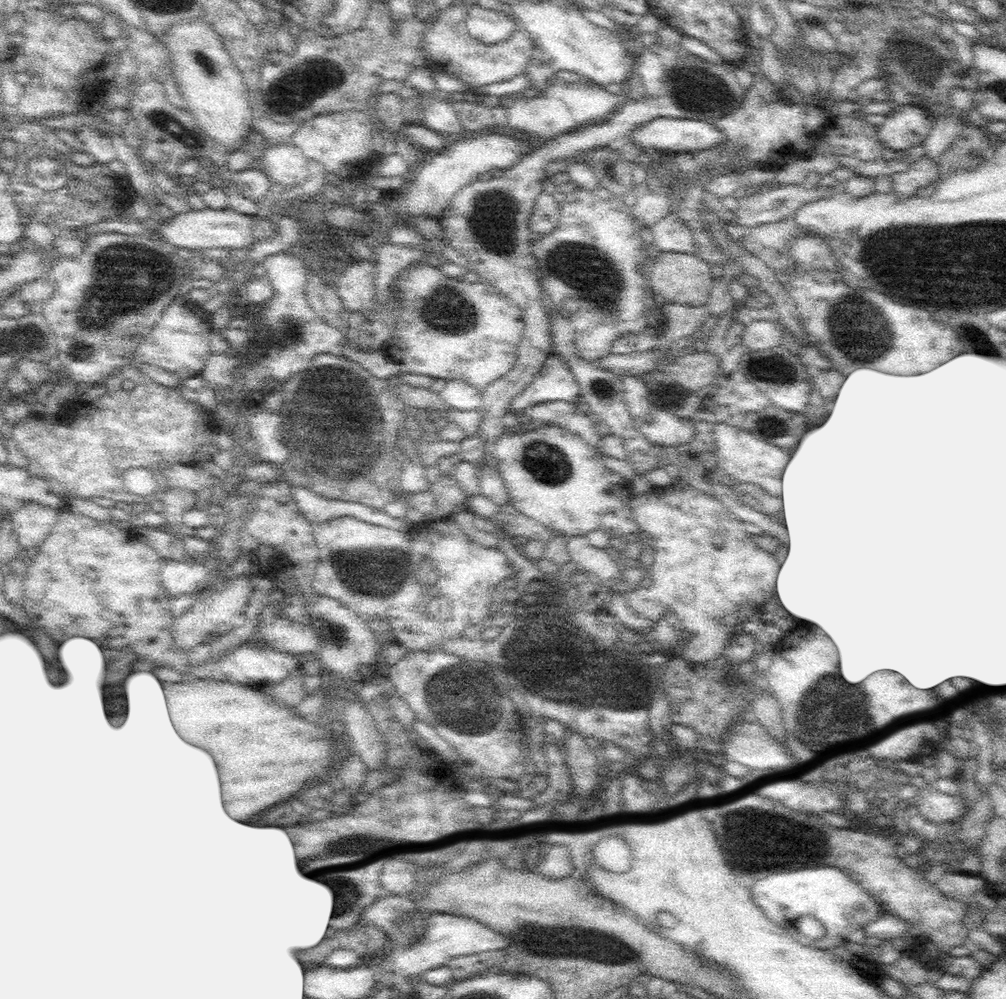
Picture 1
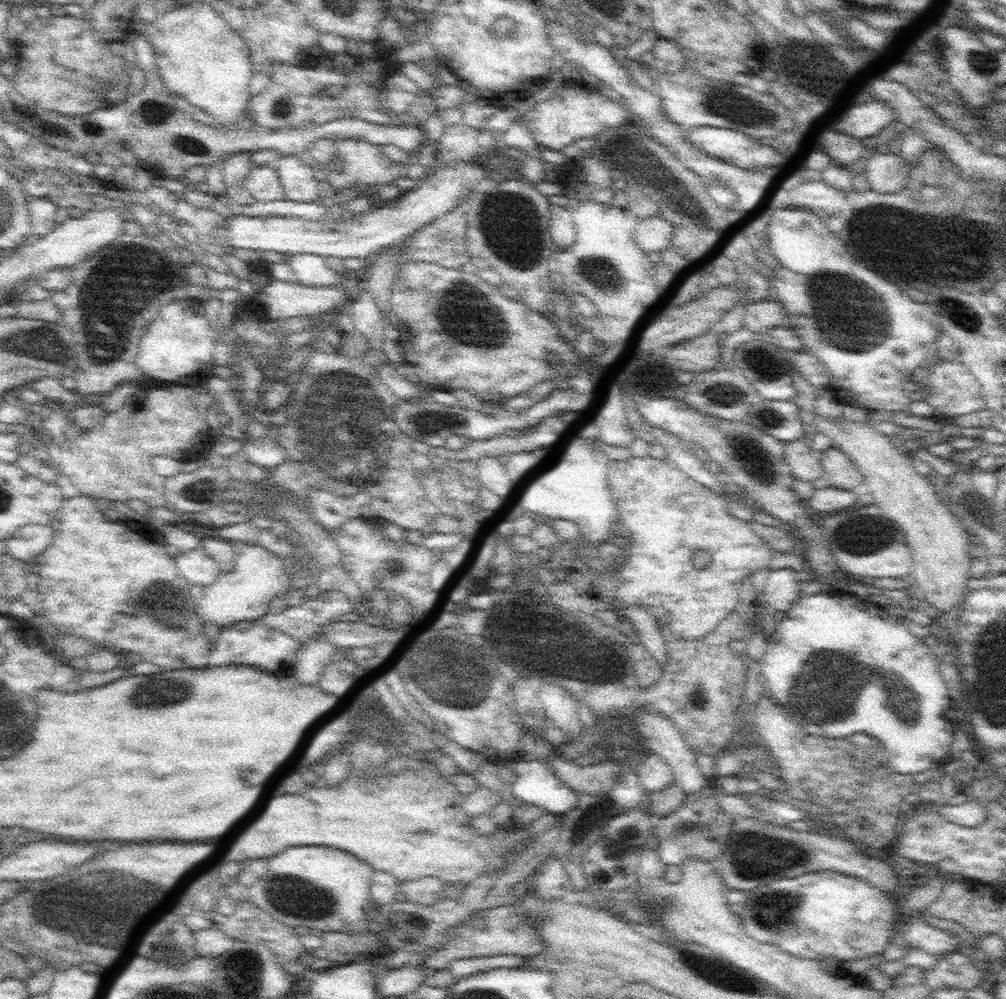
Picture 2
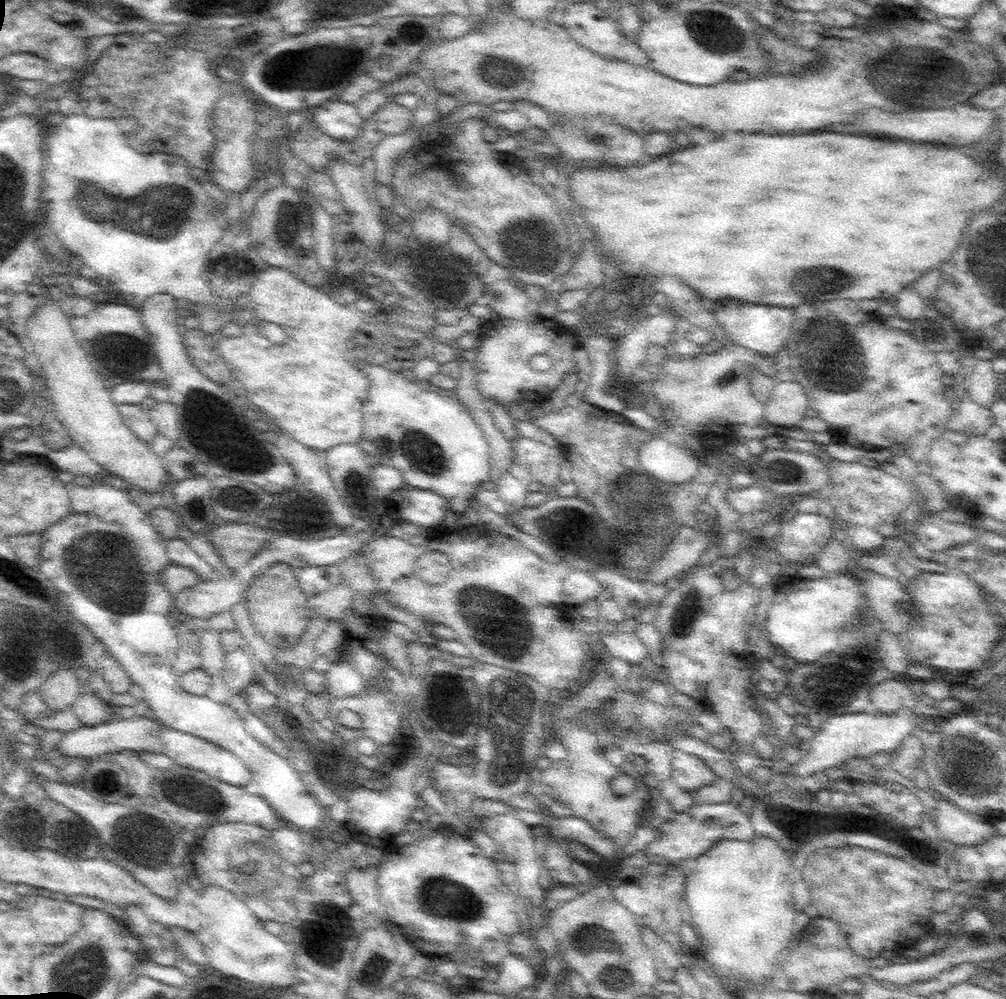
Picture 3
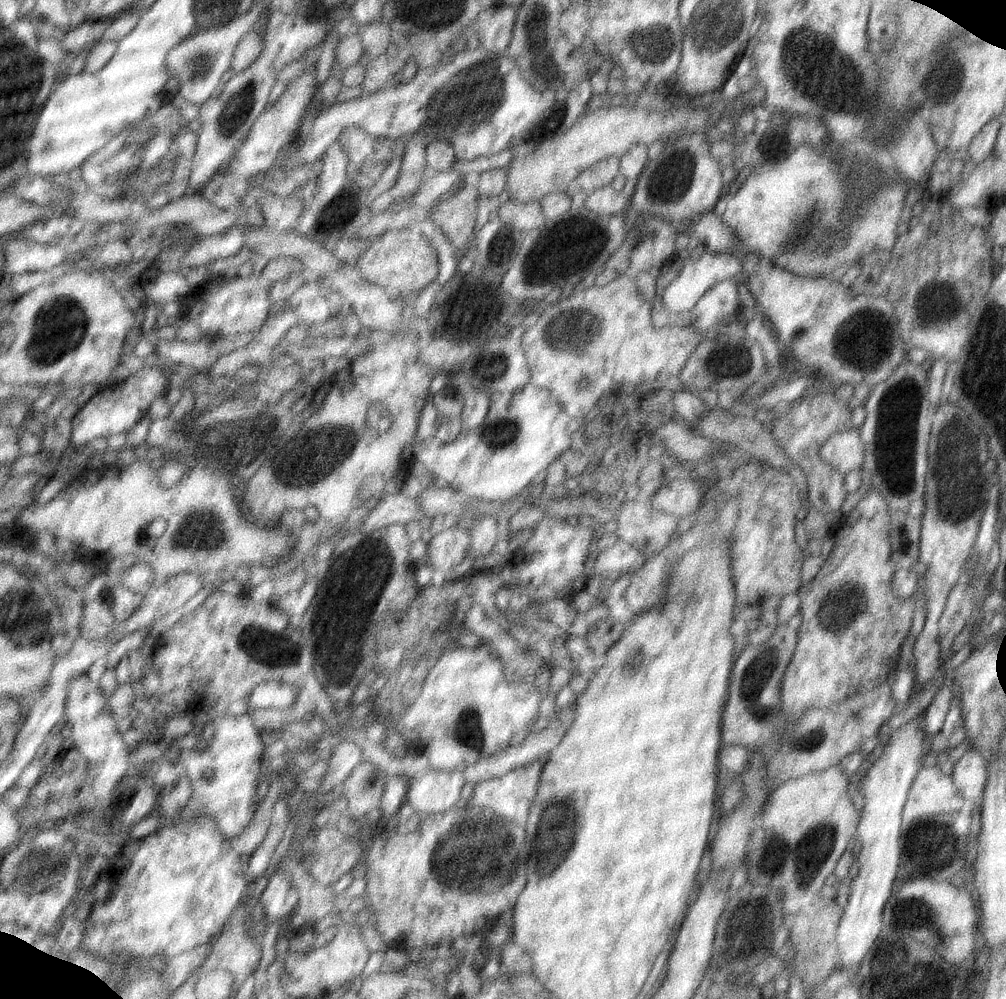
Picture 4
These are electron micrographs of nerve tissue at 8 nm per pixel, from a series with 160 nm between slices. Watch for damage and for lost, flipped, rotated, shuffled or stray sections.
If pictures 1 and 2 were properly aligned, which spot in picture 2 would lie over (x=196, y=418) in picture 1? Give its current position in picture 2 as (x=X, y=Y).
(x=202, y=419)

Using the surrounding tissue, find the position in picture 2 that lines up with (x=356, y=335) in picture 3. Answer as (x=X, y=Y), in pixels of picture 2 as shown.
(x=621, y=568)

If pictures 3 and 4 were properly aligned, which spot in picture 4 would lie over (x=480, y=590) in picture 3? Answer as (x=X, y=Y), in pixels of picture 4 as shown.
(x=344, y=455)

